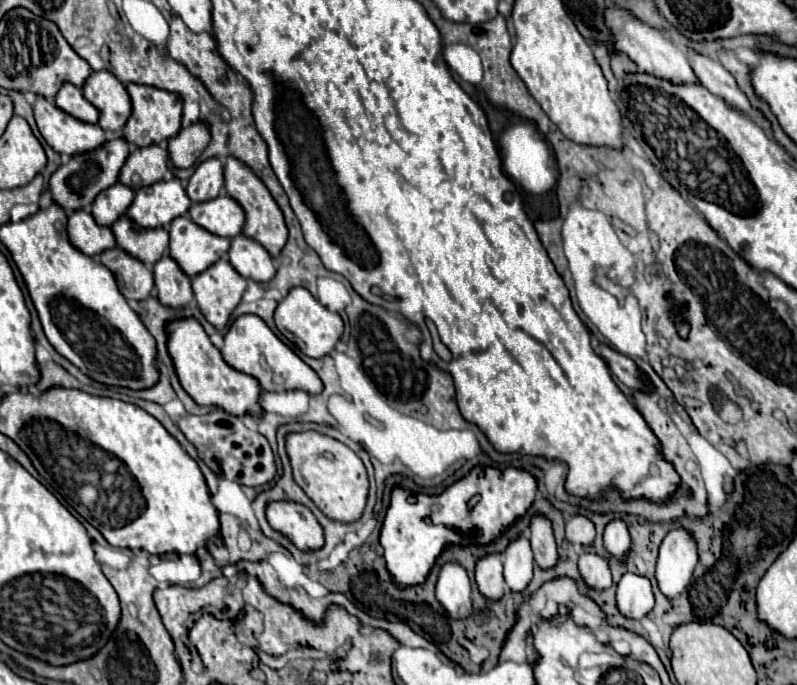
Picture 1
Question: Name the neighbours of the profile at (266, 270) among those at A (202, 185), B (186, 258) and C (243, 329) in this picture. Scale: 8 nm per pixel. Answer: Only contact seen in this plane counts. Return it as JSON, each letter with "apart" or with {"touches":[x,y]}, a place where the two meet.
{"A":"apart","B":{"touches":[228,248]},"C":"apart"}

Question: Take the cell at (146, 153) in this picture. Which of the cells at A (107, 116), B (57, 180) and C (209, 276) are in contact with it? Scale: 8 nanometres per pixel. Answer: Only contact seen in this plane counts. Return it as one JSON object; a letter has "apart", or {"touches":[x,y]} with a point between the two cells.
{"A":"apart","B":{"touches":[124,164]},"C":"apart"}

